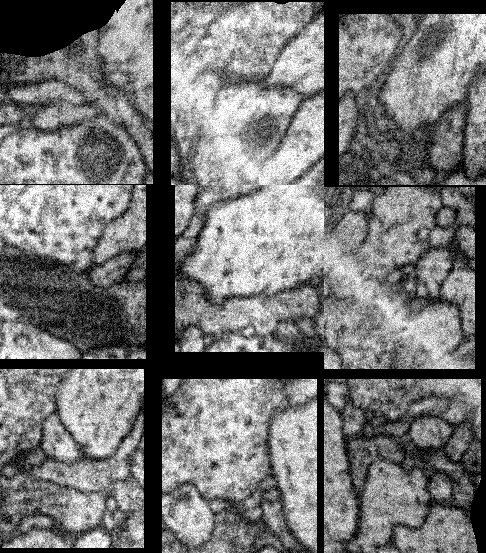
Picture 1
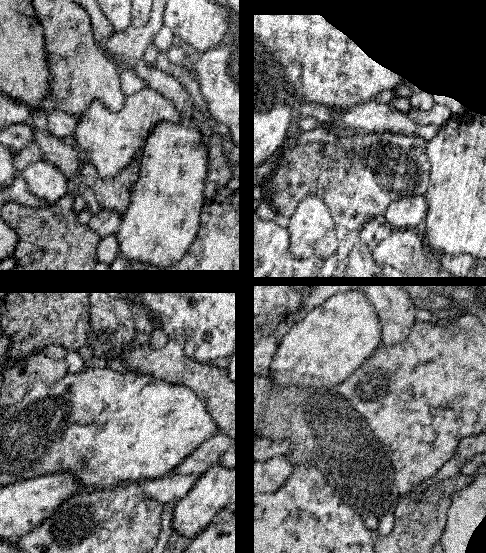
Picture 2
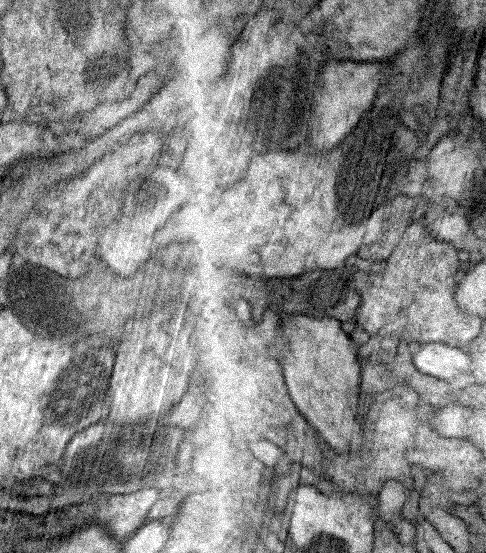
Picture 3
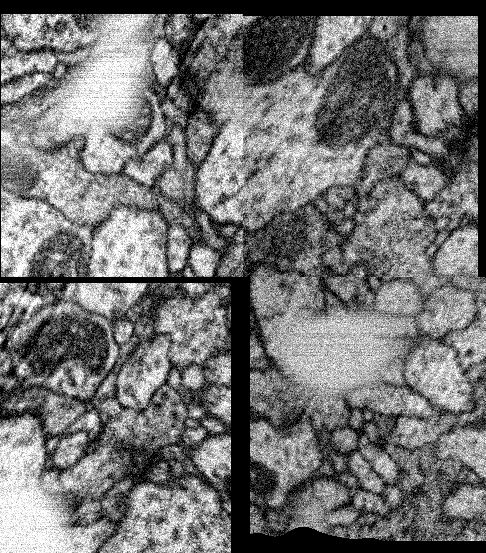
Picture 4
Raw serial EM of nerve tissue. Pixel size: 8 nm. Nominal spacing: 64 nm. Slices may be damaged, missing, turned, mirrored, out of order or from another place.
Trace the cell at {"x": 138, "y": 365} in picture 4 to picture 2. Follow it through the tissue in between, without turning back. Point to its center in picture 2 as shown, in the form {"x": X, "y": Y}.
{"x": 313, "y": 229}

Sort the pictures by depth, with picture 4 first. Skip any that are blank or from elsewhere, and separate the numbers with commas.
4, 3, 2, 1

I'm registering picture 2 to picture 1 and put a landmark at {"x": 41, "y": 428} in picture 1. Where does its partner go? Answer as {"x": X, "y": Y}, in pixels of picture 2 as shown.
{"x": 404, "y": 335}

